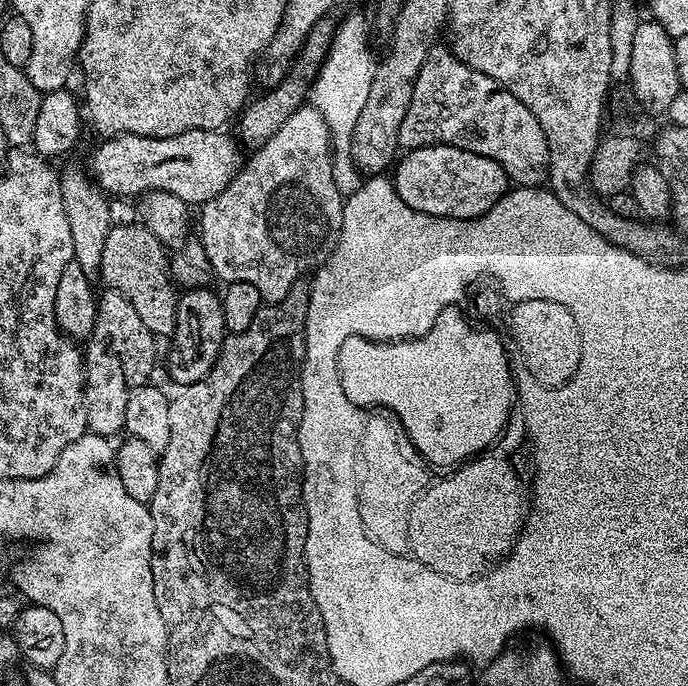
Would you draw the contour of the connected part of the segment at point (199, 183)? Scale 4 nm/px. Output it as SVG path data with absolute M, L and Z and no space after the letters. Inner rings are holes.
M199 128L186 130L170 138L113 136L100 142L104 144L97 146L96 153L92 156L90 172L101 189L112 198L140 198L149 192L169 192L182 198L188 206L194 206L194 204L203 206L218 194L222 194L222 190L230 186L230 182L242 167L239 148L241 145L235 135L227 136L226 133L227 131L214 128Z

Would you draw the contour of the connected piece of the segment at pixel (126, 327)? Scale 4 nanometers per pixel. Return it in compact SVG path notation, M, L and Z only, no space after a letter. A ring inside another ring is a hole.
M104 290L99 293L96 302L96 321L91 339L87 341L83 349L84 357L84 405L86 406L86 418L88 419L89 429L95 435L115 437L116 431L121 431L126 422L126 402L130 402L130 394L133 388L140 388L149 383L152 367L156 364L156 344L157 337L138 318L138 310L120 292Z

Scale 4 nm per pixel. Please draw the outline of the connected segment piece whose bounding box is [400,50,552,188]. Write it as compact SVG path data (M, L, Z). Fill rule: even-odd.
M448 50L437 56L436 53L429 55L428 61L420 67L420 73L414 82L410 110L406 110L406 118L402 118L401 149L425 148L431 144L449 144L465 148L474 154L482 154L498 162L509 181L522 188L539 188L548 180L552 149L548 146L548 139L538 118L534 118L534 114L530 114L530 110L522 106L514 94L510 94L510 90L506 90L494 78L463 64Z

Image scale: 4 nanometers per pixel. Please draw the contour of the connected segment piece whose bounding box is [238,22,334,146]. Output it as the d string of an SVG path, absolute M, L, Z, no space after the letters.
M321 22L314 25L312 33L304 40L304 46L300 49L299 56L292 61L279 84L269 87L267 89L269 92L265 96L260 96L257 100L252 98L247 101L246 107L238 116L238 121L240 120L238 136L241 141L253 140L253 145L256 146L264 144L278 130L278 126L283 126L286 123L286 118L290 118L295 111L306 104L312 84L315 82L316 76L328 56L329 48L332 46L333 35L332 24L330 26L327 22Z

